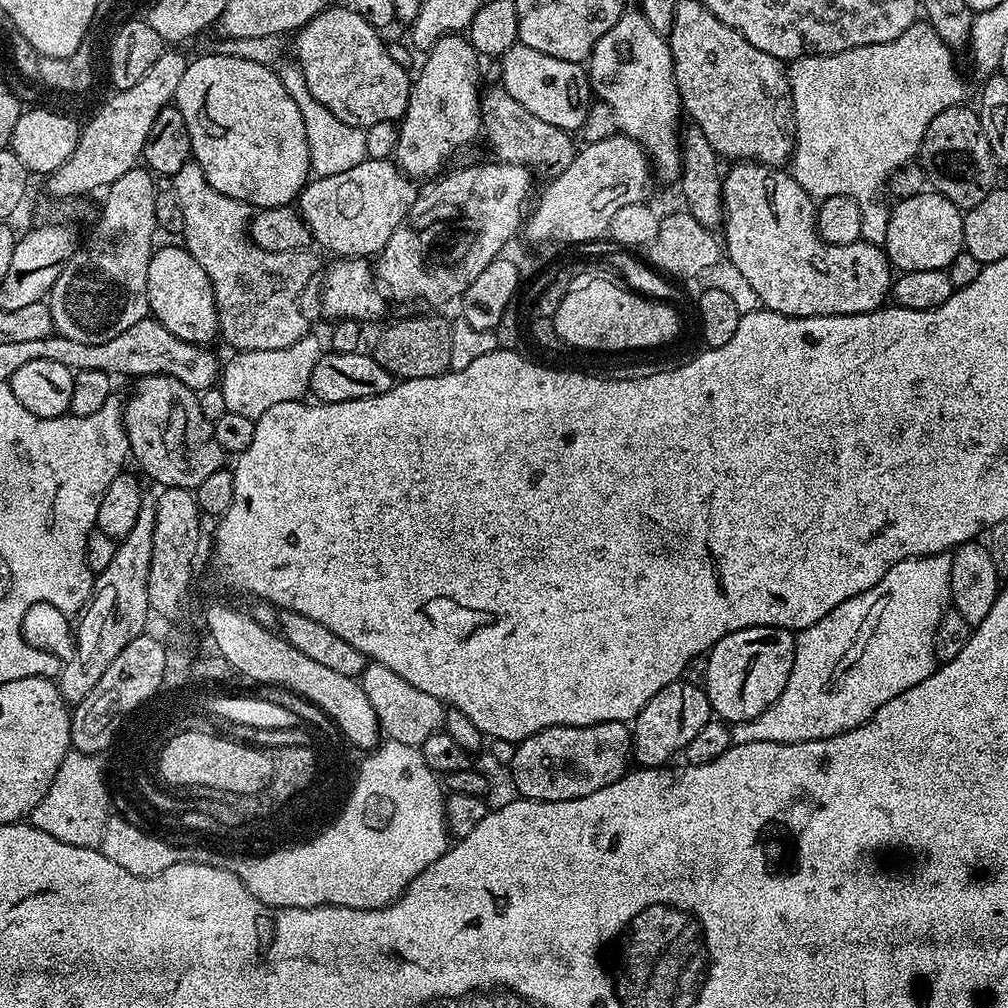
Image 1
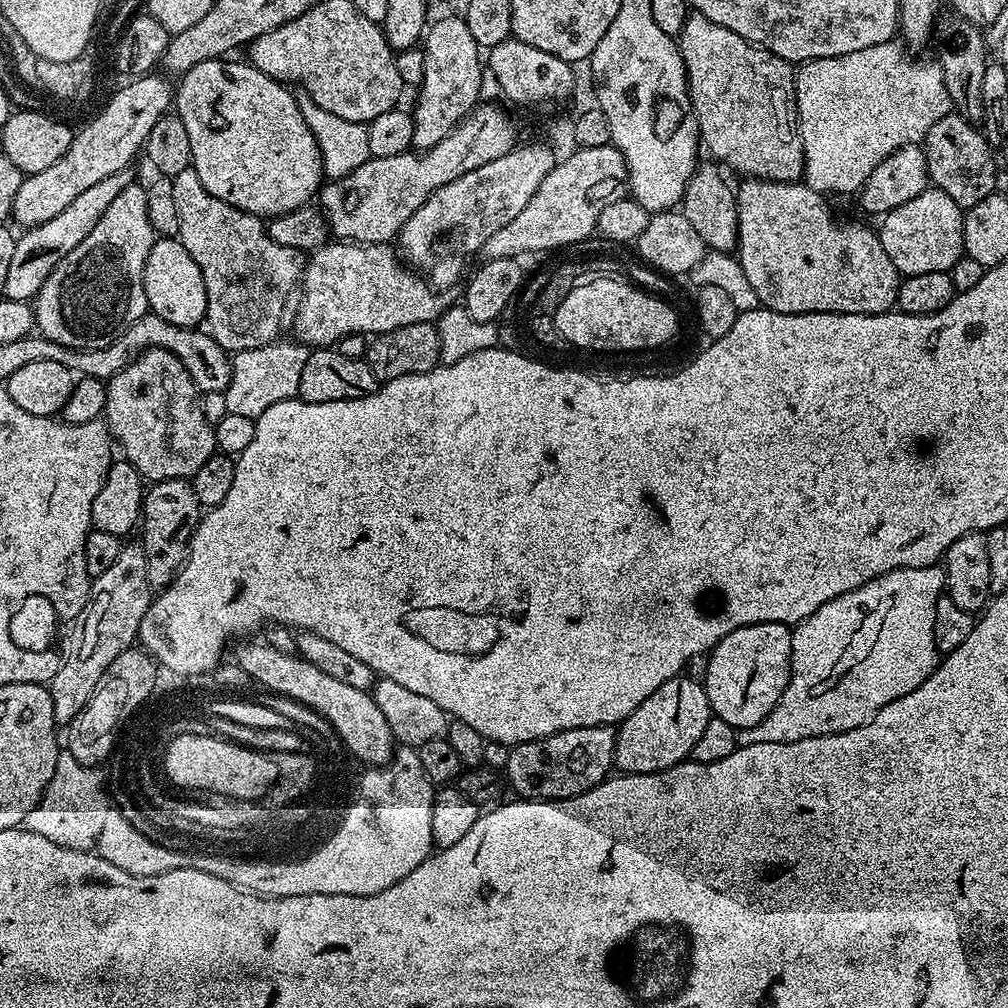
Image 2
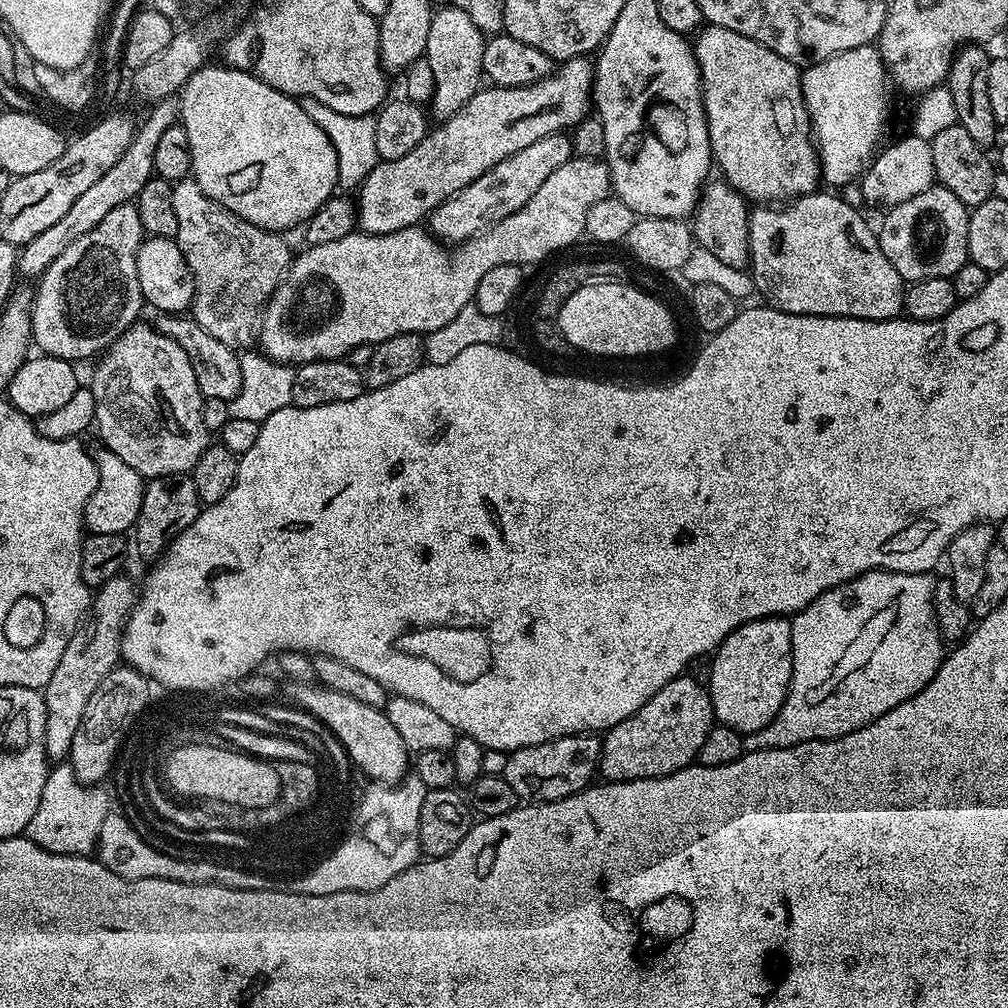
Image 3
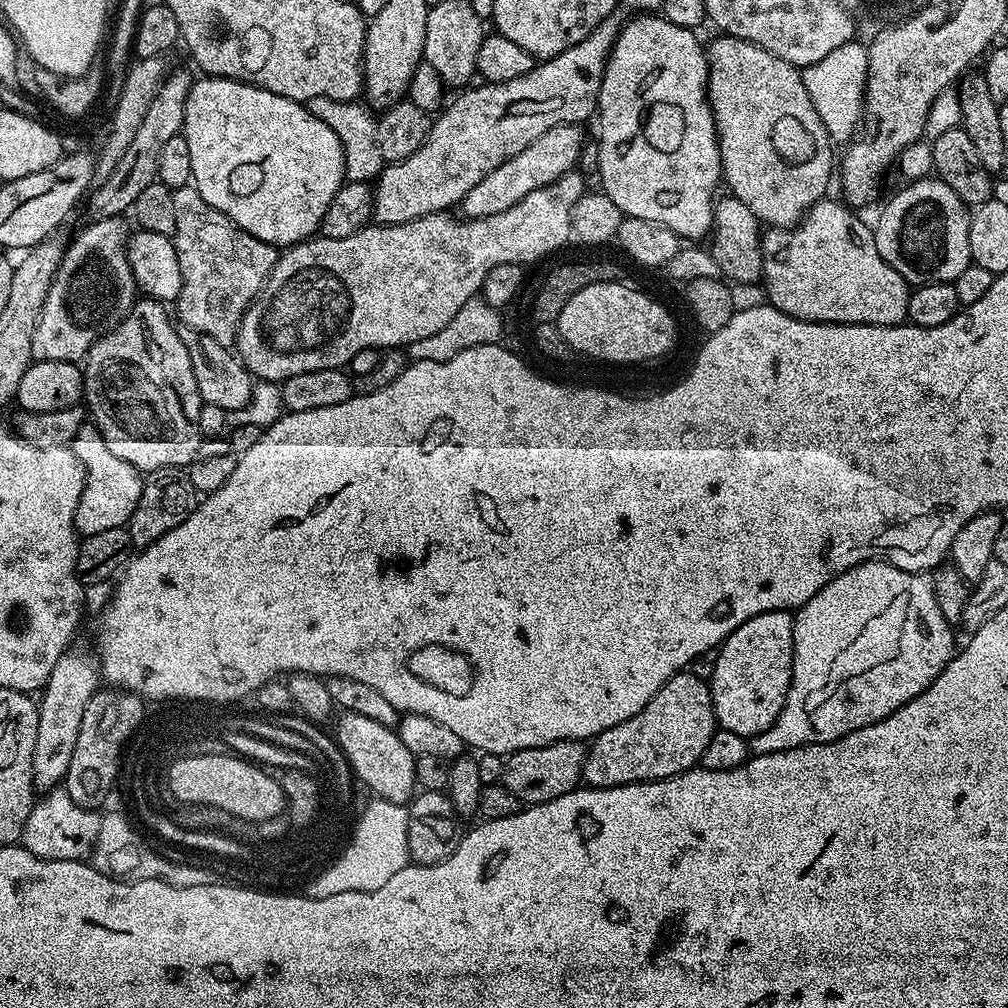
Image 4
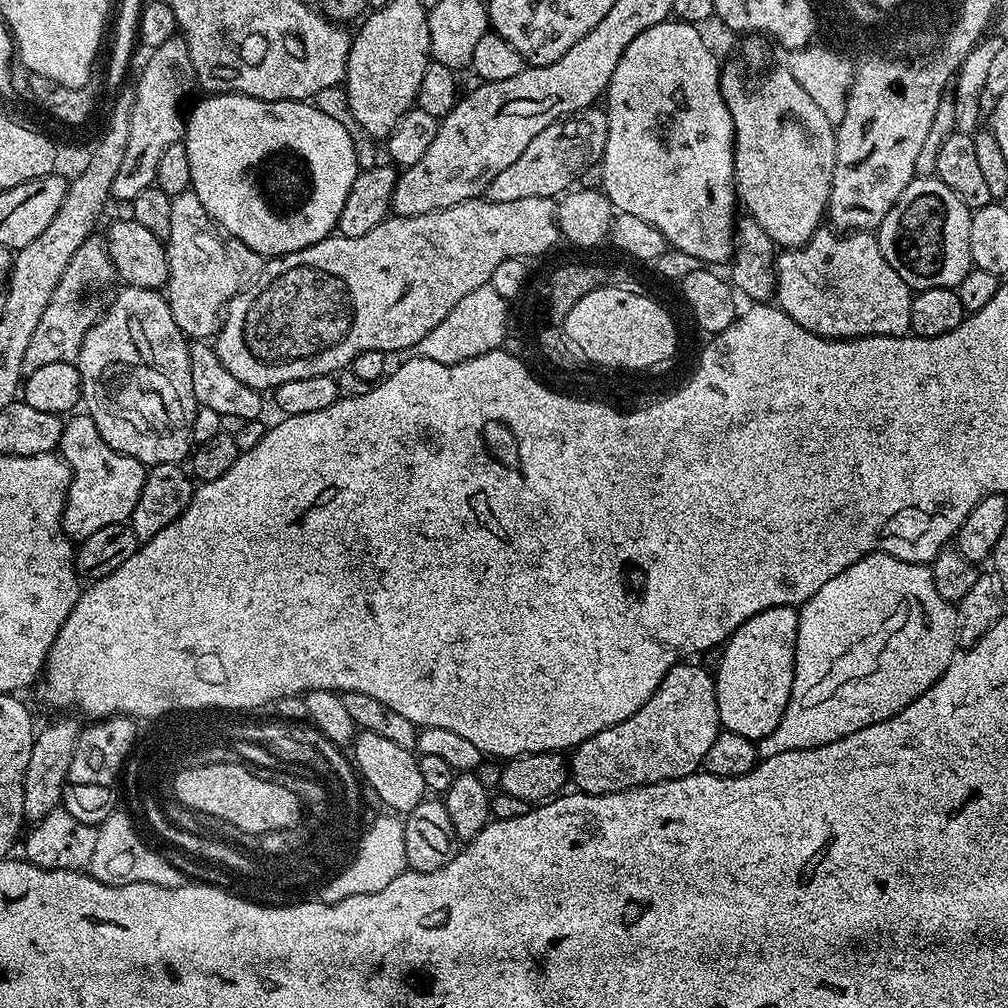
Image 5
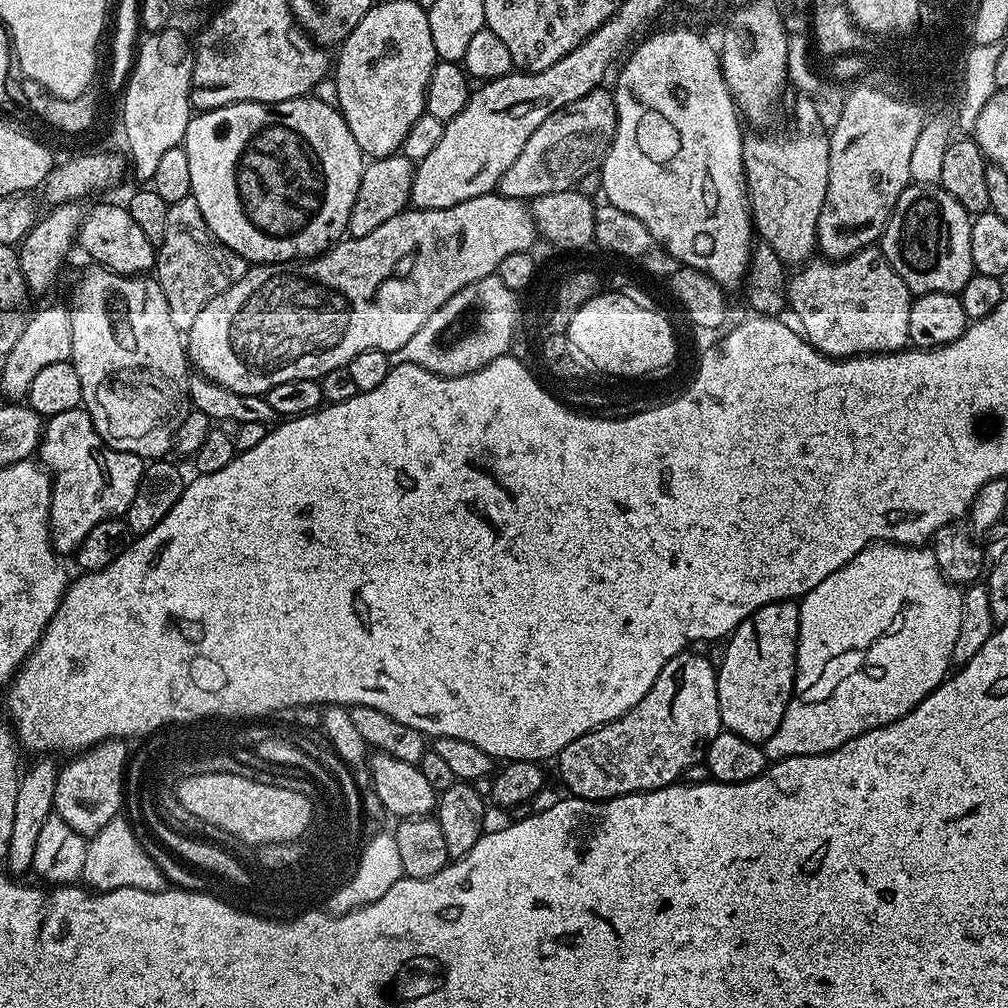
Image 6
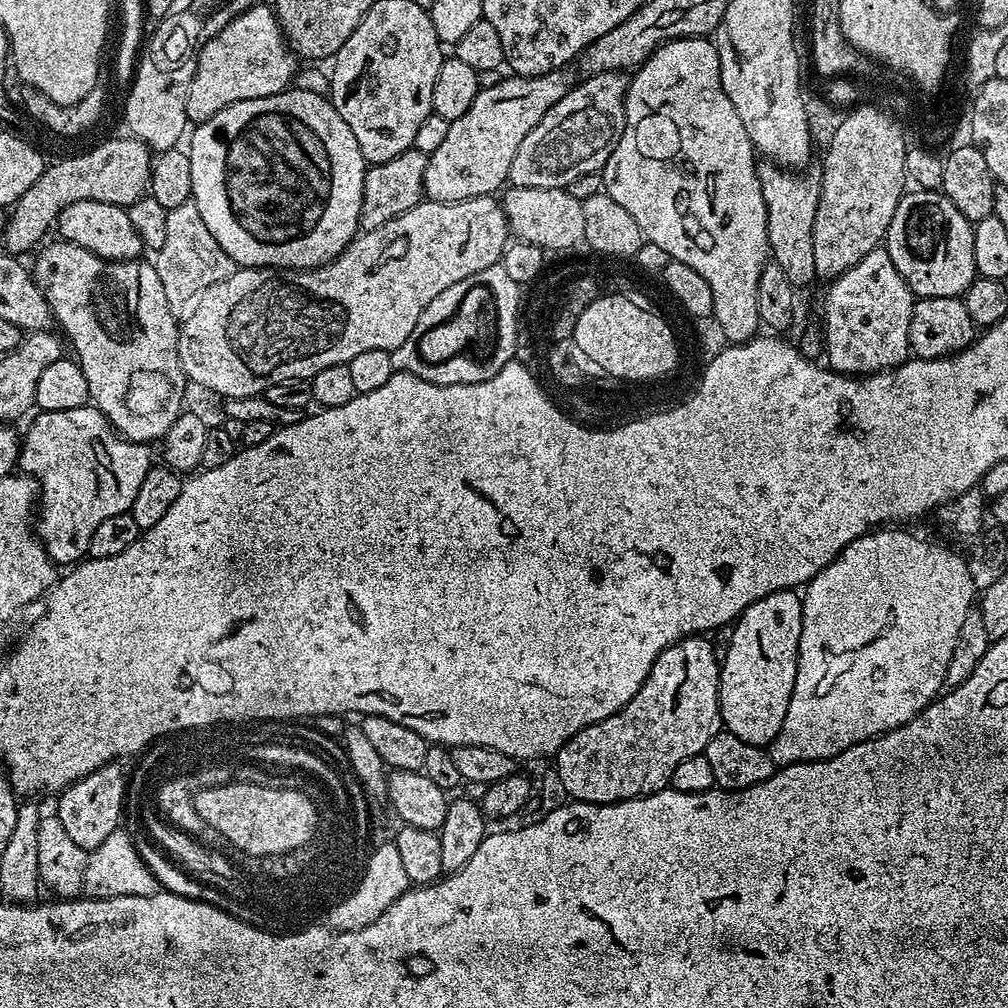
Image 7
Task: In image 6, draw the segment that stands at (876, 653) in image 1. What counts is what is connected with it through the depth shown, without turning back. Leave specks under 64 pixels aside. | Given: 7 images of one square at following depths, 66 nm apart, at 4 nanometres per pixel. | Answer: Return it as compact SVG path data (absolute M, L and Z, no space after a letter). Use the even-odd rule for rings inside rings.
M887 542L869 544L849 564L834 570L834 574L822 578L822 582L818 582L818 586L814 586L814 590L807 592L799 601L800 630L796 637L796 681L792 687L792 697L786 706L786 714L782 714L782 722L778 730L774 730L774 734L770 734L770 738L762 745L764 755L769 761L775 762L795 756L833 752L838 750L838 746L850 742L852 737L860 736L866 730L874 730L878 726L886 726L902 718L905 712L914 710L914 706L918 706L918 702L922 702L929 691L945 679L944 664L946 666L952 664L954 642L958 638L958 626L962 626L963 597L963 591L940 573L934 554L924 546Z

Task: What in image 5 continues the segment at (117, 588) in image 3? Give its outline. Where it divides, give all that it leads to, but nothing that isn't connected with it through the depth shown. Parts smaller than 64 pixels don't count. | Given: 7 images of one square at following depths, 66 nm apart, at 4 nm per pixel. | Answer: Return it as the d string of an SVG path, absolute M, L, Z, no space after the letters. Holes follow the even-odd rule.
M64 714L61 720L48 724L44 729L35 733L32 749L30 750L30 762L26 762L24 771L24 818L25 821L35 822L46 818L56 808L61 807L64 799L64 787L70 774L70 762L74 759L76 743L82 731L79 719L71 720L71 715Z

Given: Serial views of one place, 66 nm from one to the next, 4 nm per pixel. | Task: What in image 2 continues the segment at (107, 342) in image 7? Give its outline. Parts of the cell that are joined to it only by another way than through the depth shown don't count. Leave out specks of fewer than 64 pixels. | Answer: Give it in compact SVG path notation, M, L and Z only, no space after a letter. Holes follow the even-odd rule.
M148 348L135 357L118 374L106 381L106 406L103 419L106 421L113 441L122 451L123 459L140 471L145 481L188 480L202 465L217 455L216 430L213 424L206 422L200 408L200 400L186 366L170 350Z

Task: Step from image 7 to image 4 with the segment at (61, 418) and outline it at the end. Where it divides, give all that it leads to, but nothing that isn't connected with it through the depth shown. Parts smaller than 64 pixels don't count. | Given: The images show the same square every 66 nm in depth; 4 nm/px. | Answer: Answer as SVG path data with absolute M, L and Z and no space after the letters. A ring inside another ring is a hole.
M85 422L80 428L74 444L75 454L84 467L84 489L76 511L77 533L86 537L102 534L102 530L125 527L134 514L134 506L138 506L138 498L142 498L144 476L140 469L130 466L130 462L122 462L118 454L112 453L100 431L91 422Z

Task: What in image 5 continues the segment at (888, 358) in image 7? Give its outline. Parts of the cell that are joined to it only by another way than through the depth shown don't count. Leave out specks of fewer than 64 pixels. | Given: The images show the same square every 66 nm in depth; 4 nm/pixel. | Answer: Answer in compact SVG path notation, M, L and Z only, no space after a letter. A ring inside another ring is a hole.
M821 226L816 229L816 233L798 248L783 249L776 258L776 295L775 303L790 318L794 318L794 322L798 322L798 326L802 326L808 332L813 332L819 336L824 336L827 340L857 340L859 336L902 336L911 329L910 322L910 306L912 305L913 289L906 286L906 282L902 282L902 278L898 278L898 270L894 270L894 266L890 266L890 262L886 262L886 258L880 249L880 241L872 232L848 232L841 234L839 231L833 230L828 226Z

